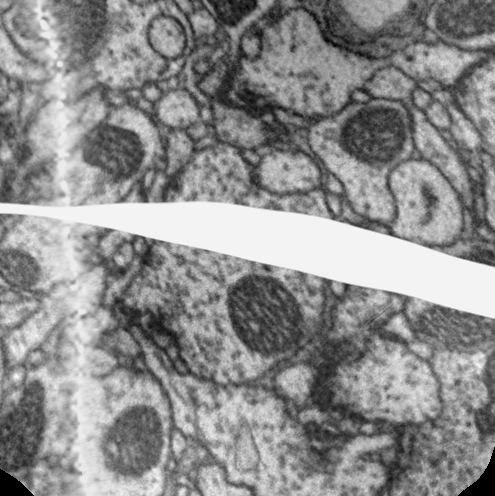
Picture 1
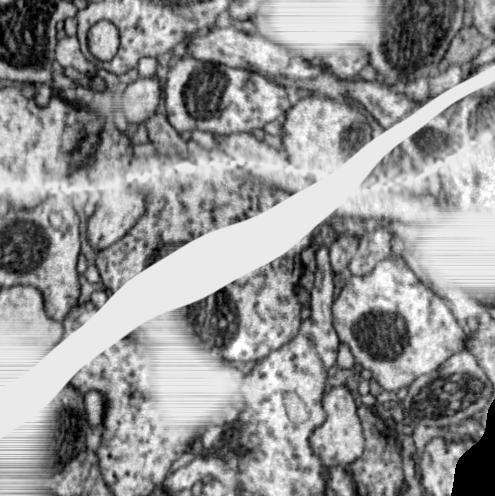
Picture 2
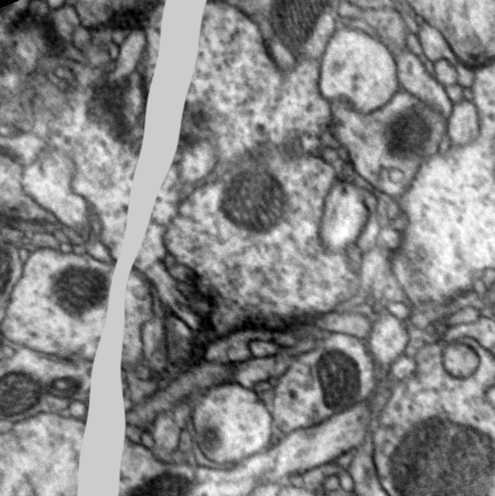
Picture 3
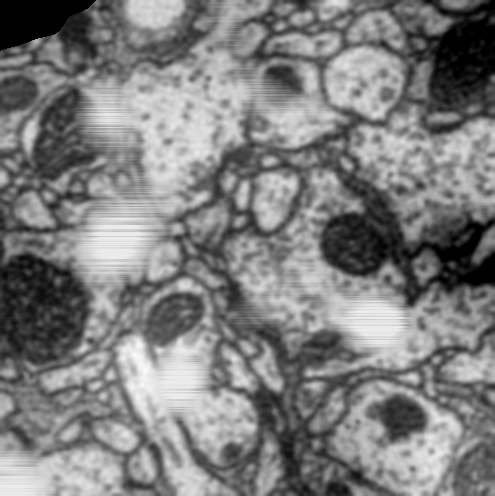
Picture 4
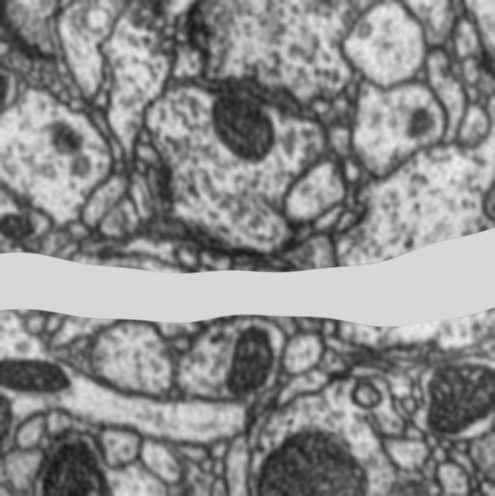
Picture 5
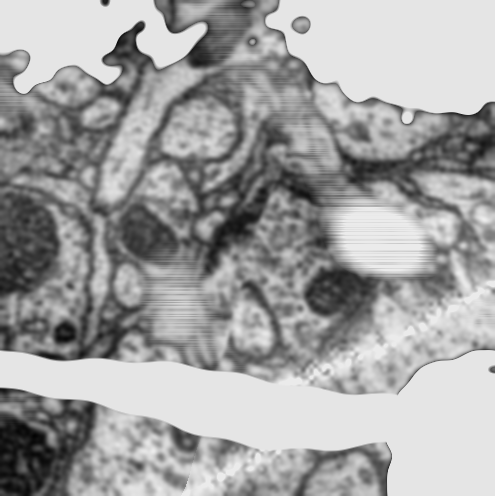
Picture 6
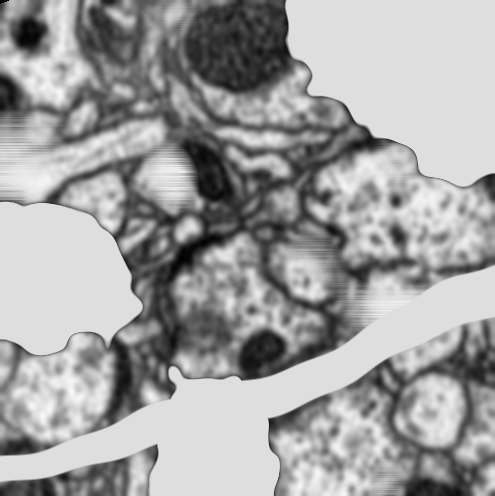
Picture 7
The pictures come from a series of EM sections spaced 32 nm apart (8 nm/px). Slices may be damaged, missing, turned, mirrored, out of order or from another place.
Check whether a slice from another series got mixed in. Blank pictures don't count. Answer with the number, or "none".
none

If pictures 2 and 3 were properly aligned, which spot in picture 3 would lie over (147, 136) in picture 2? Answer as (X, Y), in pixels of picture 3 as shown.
(361, 311)

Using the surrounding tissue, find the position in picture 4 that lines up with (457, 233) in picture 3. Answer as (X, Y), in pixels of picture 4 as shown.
(179, 126)

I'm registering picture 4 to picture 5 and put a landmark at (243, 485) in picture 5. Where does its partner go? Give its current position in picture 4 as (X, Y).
(67, 370)

